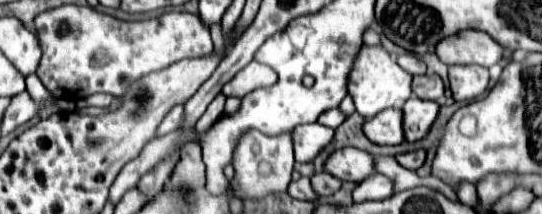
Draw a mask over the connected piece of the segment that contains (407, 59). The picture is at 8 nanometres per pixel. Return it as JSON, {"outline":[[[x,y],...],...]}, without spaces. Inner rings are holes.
{"outline":[[[406,53],[406,55],[400,55],[398,57],[398,63],[404,67],[404,71],[408,71],[410,75],[424,75],[426,73],[426,65],[416,59],[412,53]]]}

